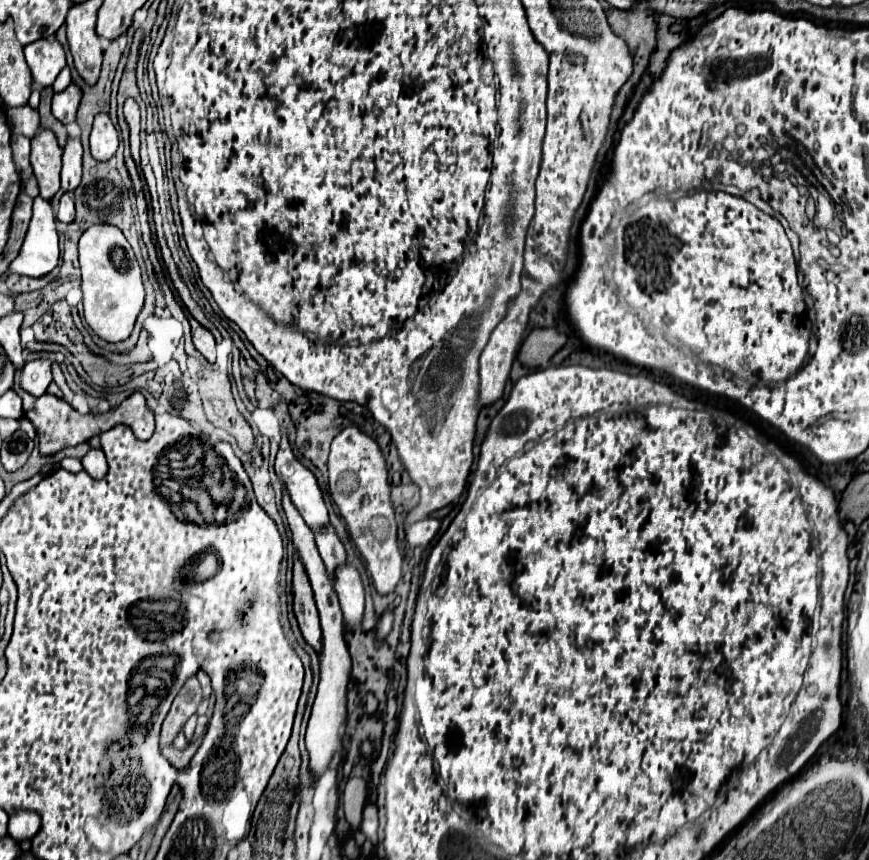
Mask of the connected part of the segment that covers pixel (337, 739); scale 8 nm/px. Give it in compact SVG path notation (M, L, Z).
M283 488L283 510L287 514L287 522L289 522L289 528L293 534L291 542L293 542L295 554L303 562L307 576L311 580L319 618L321 618L321 628L323 628L323 652L319 656L321 680L319 680L319 692L317 692L317 698L313 704L313 712L309 718L307 736L305 736L305 746L309 752L309 772L315 780L319 780L329 770L331 760L341 746L341 728L345 728L345 720L347 720L347 684L349 684L349 676L351 676L351 654L349 654L349 648L345 642L345 622L343 622L343 614L339 608L339 600L337 600L333 584L331 584L331 580L323 568L323 560L319 560L313 530L307 528L305 520L295 510L285 488Z

